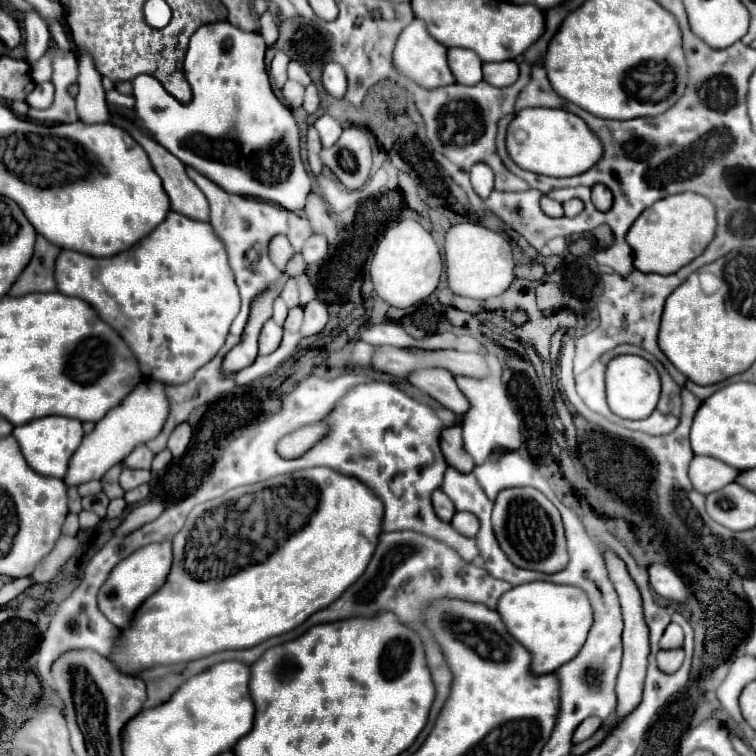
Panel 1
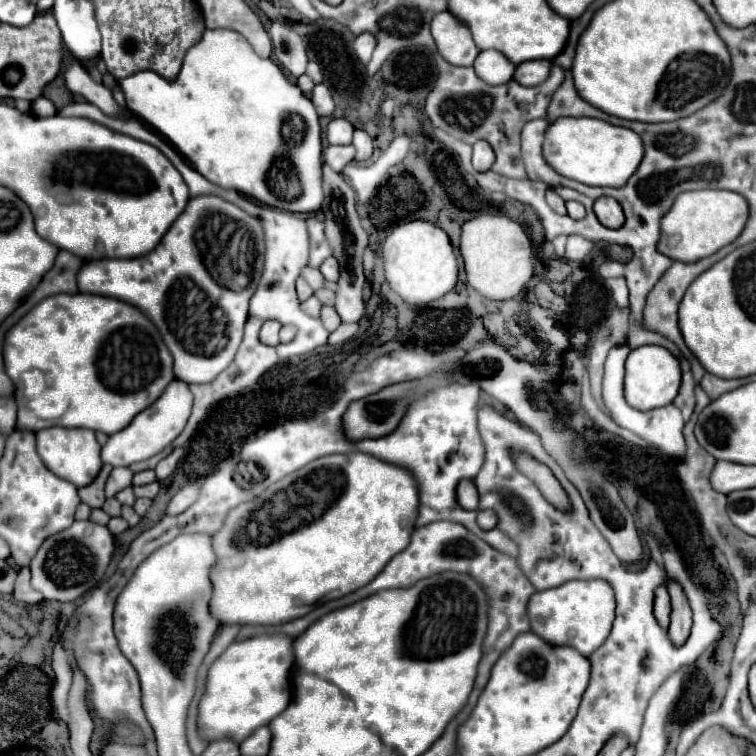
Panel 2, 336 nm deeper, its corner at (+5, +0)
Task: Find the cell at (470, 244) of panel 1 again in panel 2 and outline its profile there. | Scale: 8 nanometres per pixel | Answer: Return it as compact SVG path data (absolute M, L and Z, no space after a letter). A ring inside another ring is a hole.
M480 214L462 226L460 254L464 258L468 284L490 300L510 300L518 296L534 274L532 242L522 224L508 216Z

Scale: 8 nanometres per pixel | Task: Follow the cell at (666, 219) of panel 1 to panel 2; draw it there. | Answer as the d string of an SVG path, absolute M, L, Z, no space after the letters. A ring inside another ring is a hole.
M694 190L684 192L674 202L672 210L662 218L662 236L658 250L680 262L698 262L700 258L712 256L720 248L734 242L750 216L748 202L742 194L730 190Z

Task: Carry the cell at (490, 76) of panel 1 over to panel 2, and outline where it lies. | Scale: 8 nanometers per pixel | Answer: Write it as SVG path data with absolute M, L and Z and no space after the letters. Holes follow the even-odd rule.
M530 60L516 68L514 80L518 80L522 86L538 86L542 84L552 68L552 60Z

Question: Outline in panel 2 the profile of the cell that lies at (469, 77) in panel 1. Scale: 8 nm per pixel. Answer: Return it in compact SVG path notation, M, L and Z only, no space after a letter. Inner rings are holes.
M482 50L474 62L474 70L488 84L506 84L512 80L516 66L498 50Z

